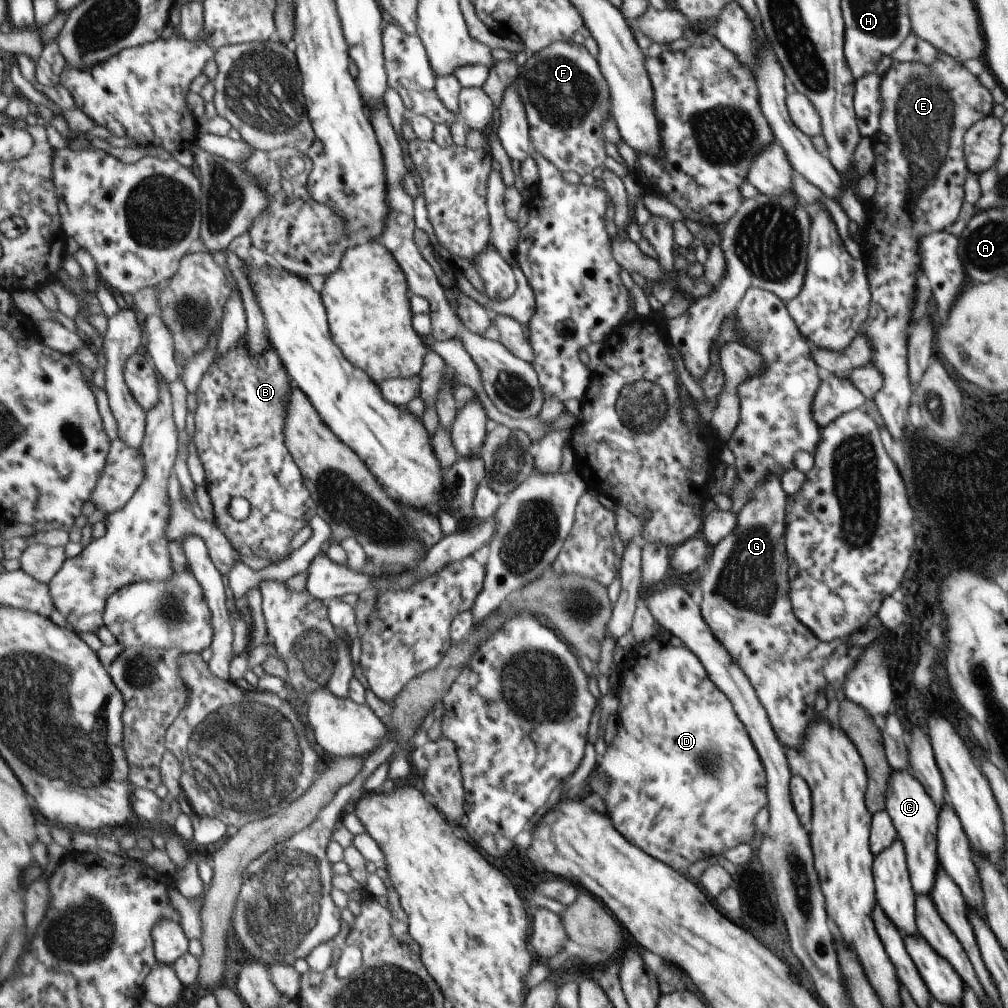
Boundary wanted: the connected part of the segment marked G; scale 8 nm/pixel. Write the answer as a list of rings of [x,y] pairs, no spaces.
[[[769,473],[753,490],[750,499],[738,510],[736,514],[735,528],[724,538],[710,549],[707,565],[702,568],[699,576],[698,585],[701,590],[701,603],[699,604],[700,613],[709,627],[711,634],[725,647],[730,657],[739,668],[745,673],[749,684],[752,685],[760,703],[764,706],[768,720],[772,725],[773,732],[776,734],[781,746],[794,747],[799,743],[799,736],[805,732],[807,722],[811,721],[811,698],[815,698],[817,690],[825,690],[826,686],[832,686],[834,690],[841,688],[842,683],[847,678],[847,674],[855,666],[855,662],[860,658],[861,651],[868,646],[853,647],[846,643],[847,639],[835,639],[831,642],[821,642],[810,629],[797,621],[789,600],[789,583],[787,576],[787,561],[785,558],[784,541],[784,510],[786,503],[786,492],[780,484],[780,479],[773,473]]]

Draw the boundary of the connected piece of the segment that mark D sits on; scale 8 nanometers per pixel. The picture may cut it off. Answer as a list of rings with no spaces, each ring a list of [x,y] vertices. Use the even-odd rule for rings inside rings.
[[[675,635],[669,636],[669,642],[659,642],[657,638],[653,638],[651,642],[635,644],[631,654],[627,655],[625,660],[632,659],[634,653],[637,653],[637,658],[635,658],[635,664],[631,666],[631,676],[627,674],[629,670],[625,670],[625,675],[620,675],[619,685],[616,688],[618,706],[615,713],[617,726],[615,735],[607,745],[605,754],[601,756],[601,762],[595,764],[595,770],[589,774],[589,788],[603,800],[607,816],[611,818],[613,826],[621,832],[621,836],[624,836],[629,844],[637,844],[637,848],[641,848],[643,852],[649,852],[653,858],[661,860],[663,864],[677,868],[681,874],[687,874],[685,870],[697,860],[719,856],[733,846],[753,844],[751,840],[755,832],[753,816],[767,804],[767,780],[764,775],[763,762],[755,746],[751,746],[751,738],[732,708],[731,701],[716,687],[704,665],[700,663],[700,659]]]

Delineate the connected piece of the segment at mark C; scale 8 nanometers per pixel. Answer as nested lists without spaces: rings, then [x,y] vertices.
[[[893,769],[891,779],[888,780],[884,811],[889,815],[898,839],[904,845],[913,892],[928,896],[935,886],[938,870],[936,843],[939,831],[939,808],[937,804],[911,772]]]

